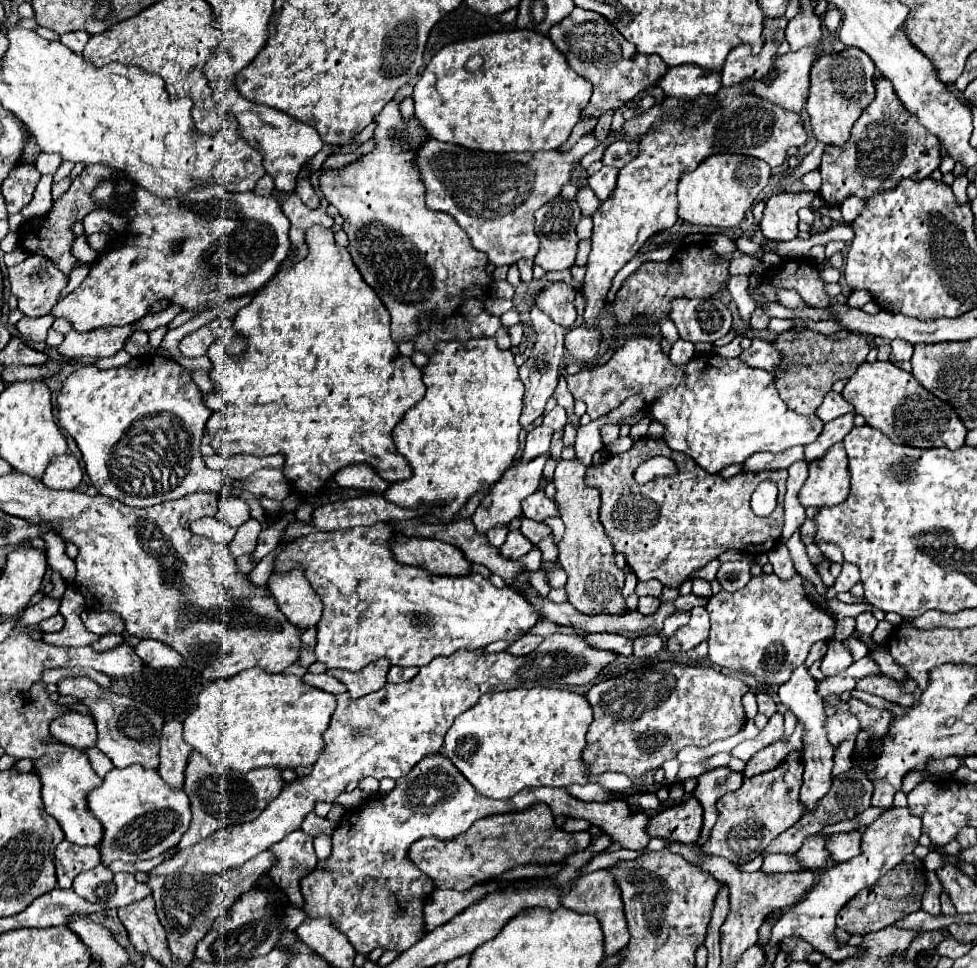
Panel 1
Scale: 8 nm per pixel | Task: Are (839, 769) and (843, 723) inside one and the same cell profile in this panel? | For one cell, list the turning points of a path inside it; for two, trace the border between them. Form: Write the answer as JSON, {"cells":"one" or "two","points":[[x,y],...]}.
{"cells":"two","points":[[835,750],[839,749],[841,743],[844,743],[845,739],[848,738],[848,736],[851,736],[852,734],[857,735]]}

